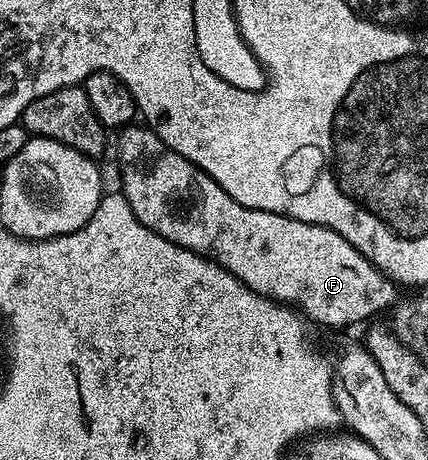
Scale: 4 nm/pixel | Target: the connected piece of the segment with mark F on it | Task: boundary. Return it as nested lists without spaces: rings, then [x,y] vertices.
[[[132,124],[119,136],[119,170],[123,173],[121,193],[127,197],[127,203],[141,224],[181,248],[218,262],[253,292],[298,308],[312,323],[320,322],[323,326],[366,323],[382,315],[379,314],[382,310],[390,311],[400,301],[400,287],[382,274],[366,256],[357,252],[357,248],[353,248],[345,236],[284,214],[243,206],[241,202],[233,200],[233,196],[229,196],[229,192],[225,192],[217,180],[185,160],[185,156],[168,150],[167,145],[146,125]]]

